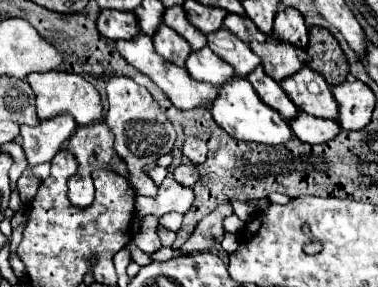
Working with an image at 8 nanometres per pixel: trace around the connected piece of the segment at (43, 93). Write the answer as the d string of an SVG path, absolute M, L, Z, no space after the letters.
M35 72L27 76L29 86L33 88L35 96L37 96L37 116L41 120L59 116L59 114L71 114L77 122L77 126L87 126L93 124L97 120L103 118L103 106L101 106L101 98L99 92L79 74L73 72Z

